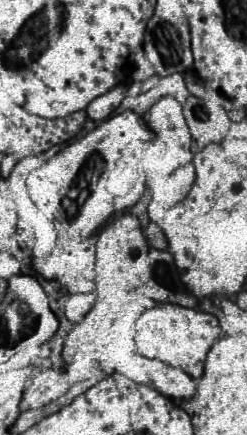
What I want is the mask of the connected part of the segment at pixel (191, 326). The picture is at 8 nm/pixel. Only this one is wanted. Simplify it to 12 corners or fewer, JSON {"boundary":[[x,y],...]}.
{"boundary":[[157,303],[135,323],[143,357],[199,379],[219,319]]}

